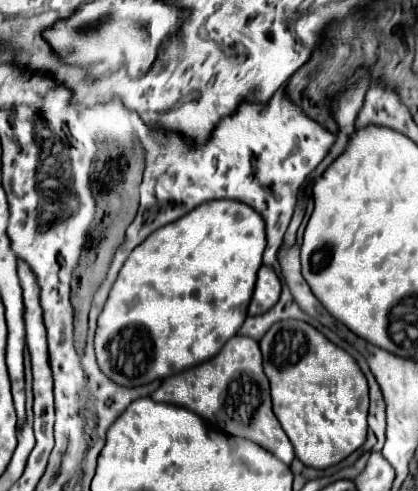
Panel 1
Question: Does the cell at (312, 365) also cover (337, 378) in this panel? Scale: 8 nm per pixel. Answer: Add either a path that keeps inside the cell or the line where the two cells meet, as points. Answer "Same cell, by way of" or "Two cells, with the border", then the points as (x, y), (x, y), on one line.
Same cell, by way of (332, 375)

